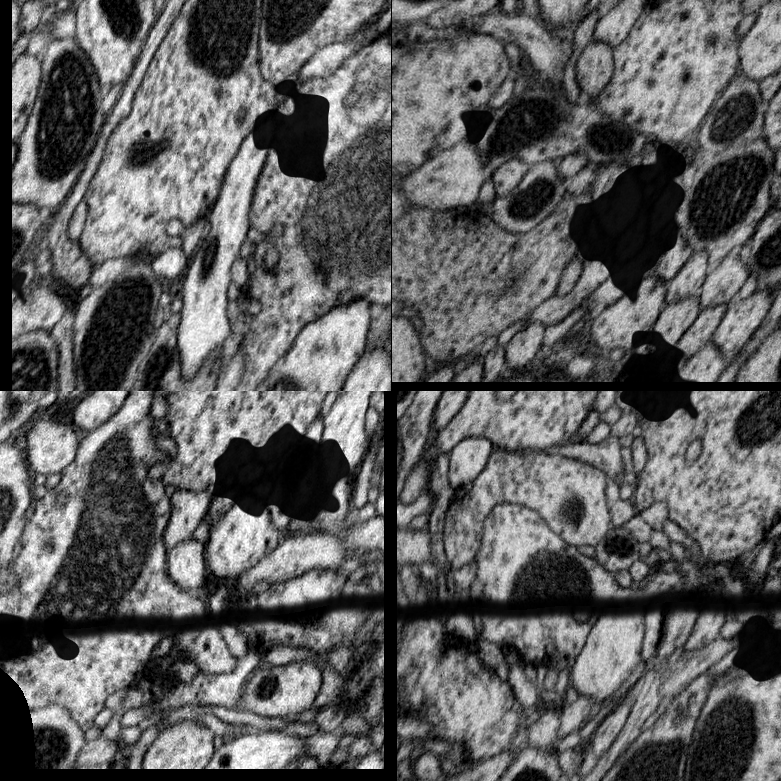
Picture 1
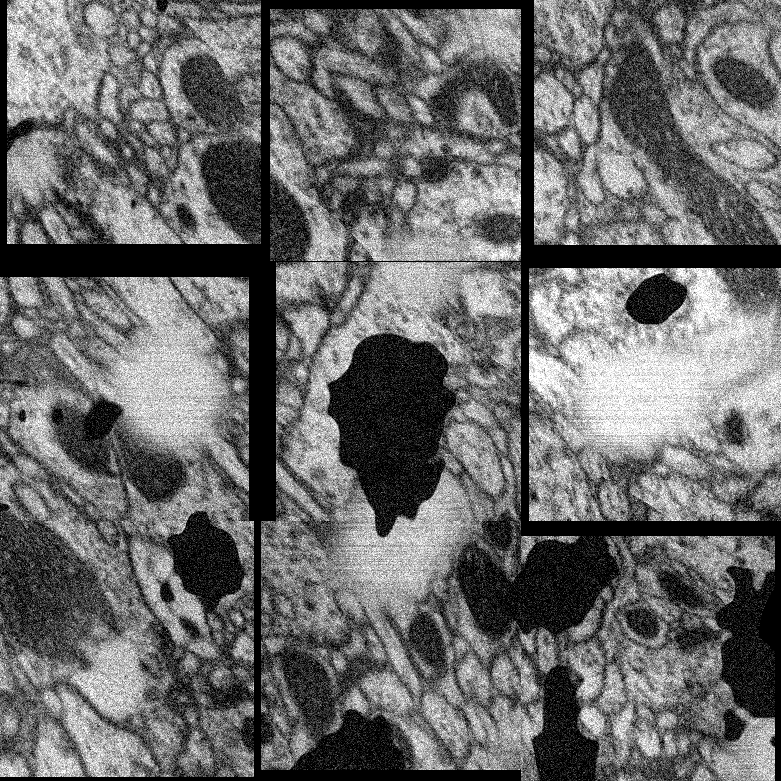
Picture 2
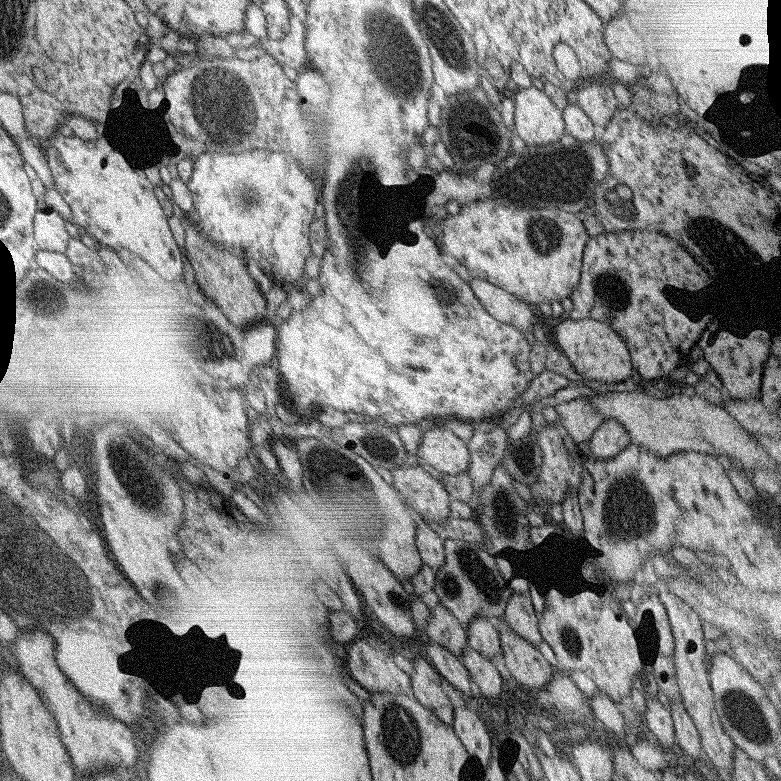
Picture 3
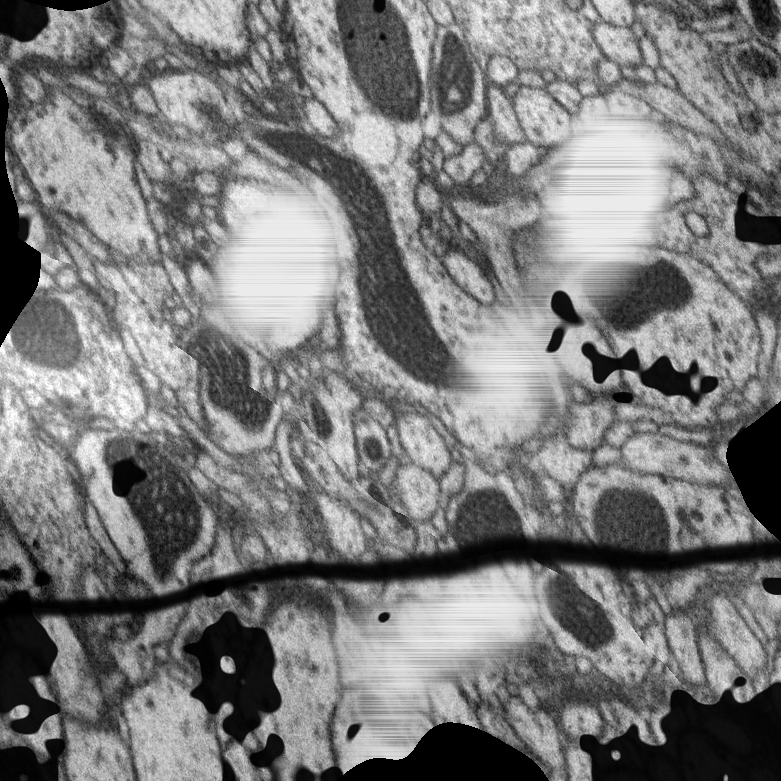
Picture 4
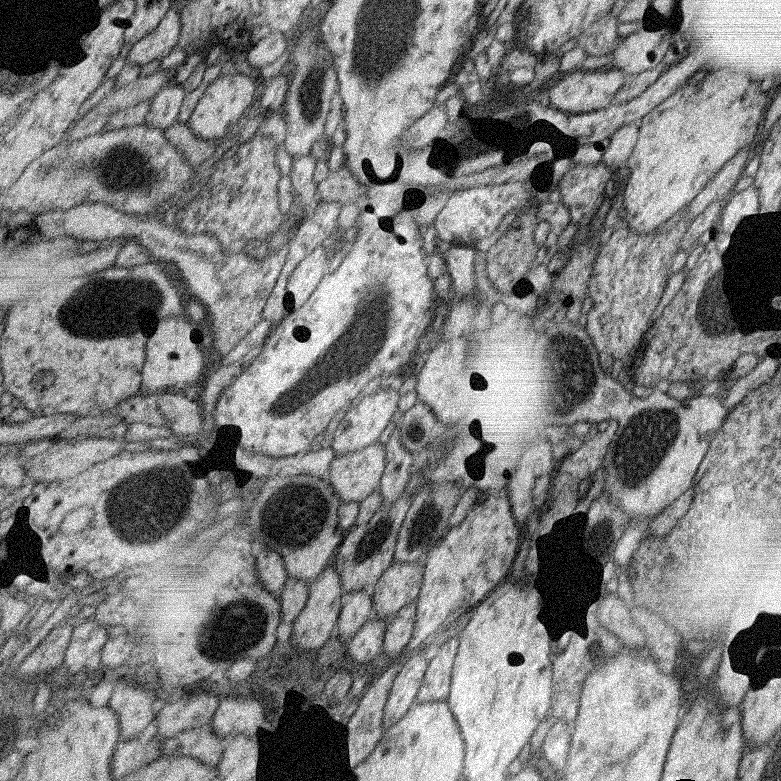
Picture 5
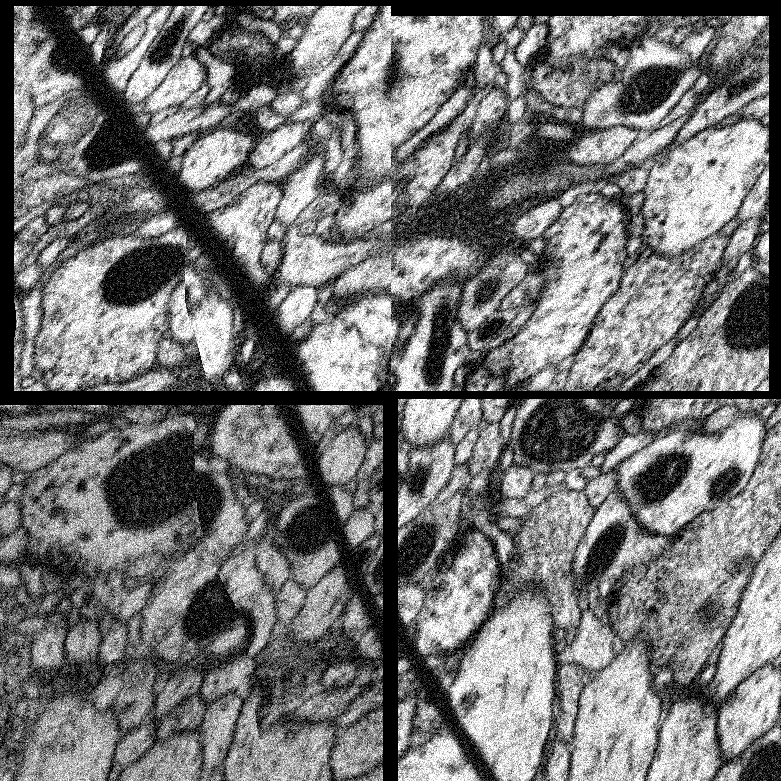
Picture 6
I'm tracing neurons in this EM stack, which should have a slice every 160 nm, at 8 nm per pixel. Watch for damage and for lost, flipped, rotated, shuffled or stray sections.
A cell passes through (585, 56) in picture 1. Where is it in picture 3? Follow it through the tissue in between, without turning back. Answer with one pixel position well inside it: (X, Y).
(609, 441)

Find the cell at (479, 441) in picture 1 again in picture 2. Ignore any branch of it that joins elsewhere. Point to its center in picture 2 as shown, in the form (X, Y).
(291, 55)

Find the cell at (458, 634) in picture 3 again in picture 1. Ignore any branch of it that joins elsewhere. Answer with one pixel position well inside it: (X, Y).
(720, 285)

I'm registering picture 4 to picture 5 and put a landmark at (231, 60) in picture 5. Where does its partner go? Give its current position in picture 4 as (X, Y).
(533, 70)

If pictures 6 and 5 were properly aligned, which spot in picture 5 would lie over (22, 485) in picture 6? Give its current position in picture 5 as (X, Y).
(32, 501)

